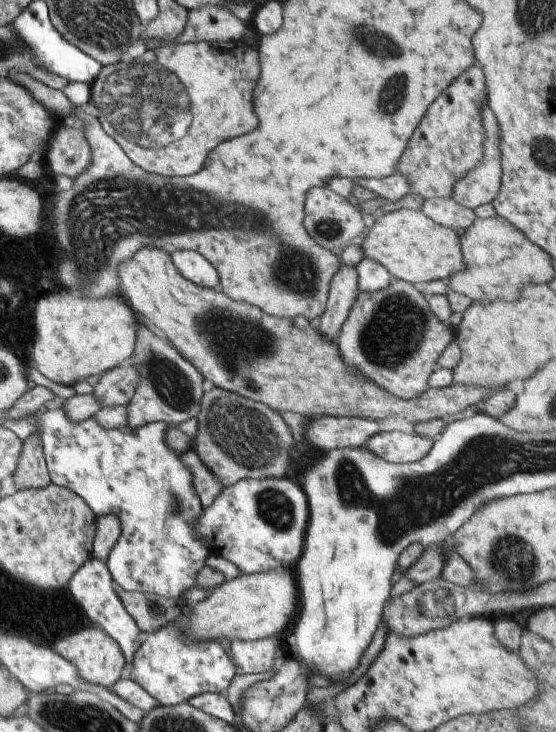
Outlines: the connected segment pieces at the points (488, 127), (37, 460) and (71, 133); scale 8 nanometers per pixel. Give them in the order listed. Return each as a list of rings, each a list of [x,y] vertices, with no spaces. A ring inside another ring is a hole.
[[[488,104],[483,106],[482,126],[484,126],[484,158],[482,164],[466,172],[454,184],[452,198],[475,211],[484,204],[492,204],[492,200],[500,194],[502,186],[502,154],[500,154],[500,138],[498,138],[498,120]]]
[[[26,437],[23,440],[13,482],[17,491],[40,489],[52,483],[44,461],[42,442],[38,437]]]
[[[61,123],[47,140],[44,159],[53,173],[78,177],[87,168],[90,168],[92,150],[86,143],[85,131],[82,126],[67,128]]]

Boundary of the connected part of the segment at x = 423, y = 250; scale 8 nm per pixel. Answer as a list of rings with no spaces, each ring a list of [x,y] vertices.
[[[414,208],[379,213],[377,217],[376,222],[369,223],[368,234],[365,233],[357,242],[362,246],[363,258],[380,262],[395,278],[420,287],[432,280],[450,278],[450,274],[466,268],[460,246],[462,238],[454,228],[441,226],[422,210]]]

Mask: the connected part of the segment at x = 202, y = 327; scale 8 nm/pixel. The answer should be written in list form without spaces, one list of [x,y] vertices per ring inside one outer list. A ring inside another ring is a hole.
[[[144,246],[140,248],[130,260],[118,264],[118,278],[121,296],[152,324],[152,330],[164,334],[174,348],[186,359],[206,381],[216,384],[220,389],[226,389],[243,396],[255,405],[266,405],[276,413],[296,412],[304,418],[311,419],[322,415],[335,417],[370,418],[370,420],[390,420],[401,418],[414,424],[434,421],[444,416],[462,412],[468,406],[478,404],[487,390],[480,386],[462,386],[454,383],[450,388],[429,388],[418,398],[398,398],[390,392],[368,380],[354,368],[348,368],[340,356],[338,344],[320,334],[317,321],[306,318],[274,318],[264,314],[260,308],[250,304],[238,304],[230,300],[221,290],[202,287],[186,280],[176,270],[170,253],[158,246]]]

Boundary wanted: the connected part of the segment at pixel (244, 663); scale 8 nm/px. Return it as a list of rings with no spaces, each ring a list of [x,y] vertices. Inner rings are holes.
[[[275,635],[254,640],[240,640],[240,638],[233,639],[230,644],[230,650],[228,650],[228,656],[230,660],[234,662],[234,666],[236,666],[238,673],[253,675],[259,674],[260,672],[267,672],[272,669],[272,666],[278,666],[279,663],[284,662],[286,654],[284,654],[284,658],[279,658],[277,653],[278,649],[285,651],[284,644],[282,644],[280,636],[282,635]]]

